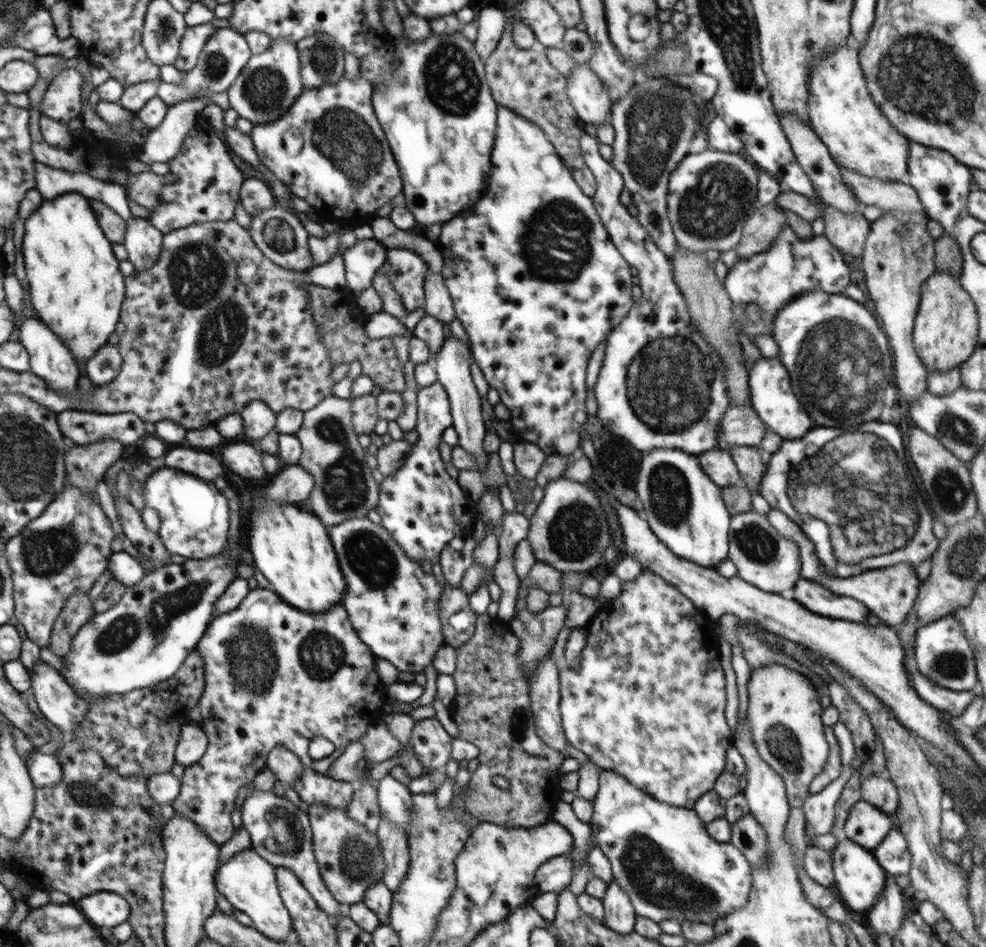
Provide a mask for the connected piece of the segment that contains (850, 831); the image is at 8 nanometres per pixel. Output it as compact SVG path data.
M860 800L850 809L843 829L846 839L873 850L894 825L895 819L892 815Z

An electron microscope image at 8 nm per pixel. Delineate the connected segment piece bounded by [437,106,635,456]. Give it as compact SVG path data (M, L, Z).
M498 106L495 143L491 154L491 172L487 180L484 196L470 208L457 214L452 220L441 226L438 247L445 263L441 275L450 293L455 308L455 317L460 320L469 335L469 346L474 360L484 374L489 386L495 388L500 400L510 412L509 421L518 442L536 444L547 456L572 454L576 448L582 447L581 438L585 434L586 413L586 366L590 355L602 340L607 340L611 330L622 322L635 303L632 300L632 274L628 261L611 242L606 227L593 203L593 197L586 196L572 173L566 168L554 145L546 138L544 131L528 118L514 111Z

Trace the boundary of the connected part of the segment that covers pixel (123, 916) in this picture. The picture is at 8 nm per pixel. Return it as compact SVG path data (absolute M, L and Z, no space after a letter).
M101 891L89 894L75 902L84 911L86 918L94 925L113 928L131 916L130 902L114 891Z

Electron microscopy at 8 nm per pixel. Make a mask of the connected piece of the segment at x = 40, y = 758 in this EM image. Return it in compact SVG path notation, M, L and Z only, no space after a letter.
M33 750L28 762L33 781L39 787L52 787L63 779L60 761L48 750Z

